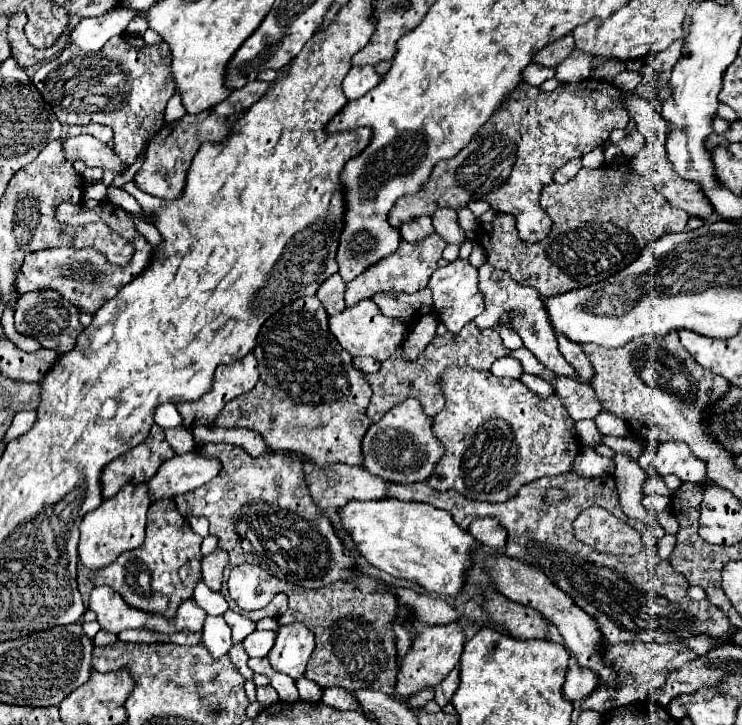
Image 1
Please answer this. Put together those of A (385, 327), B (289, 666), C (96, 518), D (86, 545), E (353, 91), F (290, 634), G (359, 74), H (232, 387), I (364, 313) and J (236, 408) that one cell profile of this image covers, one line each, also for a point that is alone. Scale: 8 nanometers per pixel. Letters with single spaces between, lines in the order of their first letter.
A I
B F
C D
E G
H
J

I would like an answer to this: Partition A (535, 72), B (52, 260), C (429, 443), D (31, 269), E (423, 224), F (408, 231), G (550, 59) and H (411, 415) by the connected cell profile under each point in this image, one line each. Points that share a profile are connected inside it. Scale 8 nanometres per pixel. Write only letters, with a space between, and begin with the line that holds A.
A
B D
C H
E F
G

